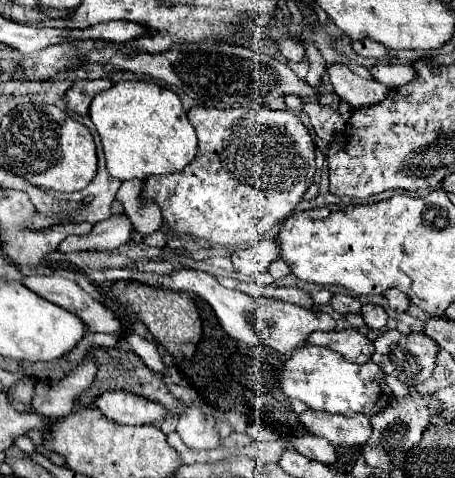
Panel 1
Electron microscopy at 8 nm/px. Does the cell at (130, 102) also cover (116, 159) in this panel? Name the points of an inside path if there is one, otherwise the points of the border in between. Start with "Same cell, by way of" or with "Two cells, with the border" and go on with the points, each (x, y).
Same cell, by way of (136, 130)

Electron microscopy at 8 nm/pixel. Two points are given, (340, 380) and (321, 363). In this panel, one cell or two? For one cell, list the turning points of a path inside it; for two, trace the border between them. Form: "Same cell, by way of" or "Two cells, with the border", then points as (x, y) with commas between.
Same cell, by way of (328, 376)

